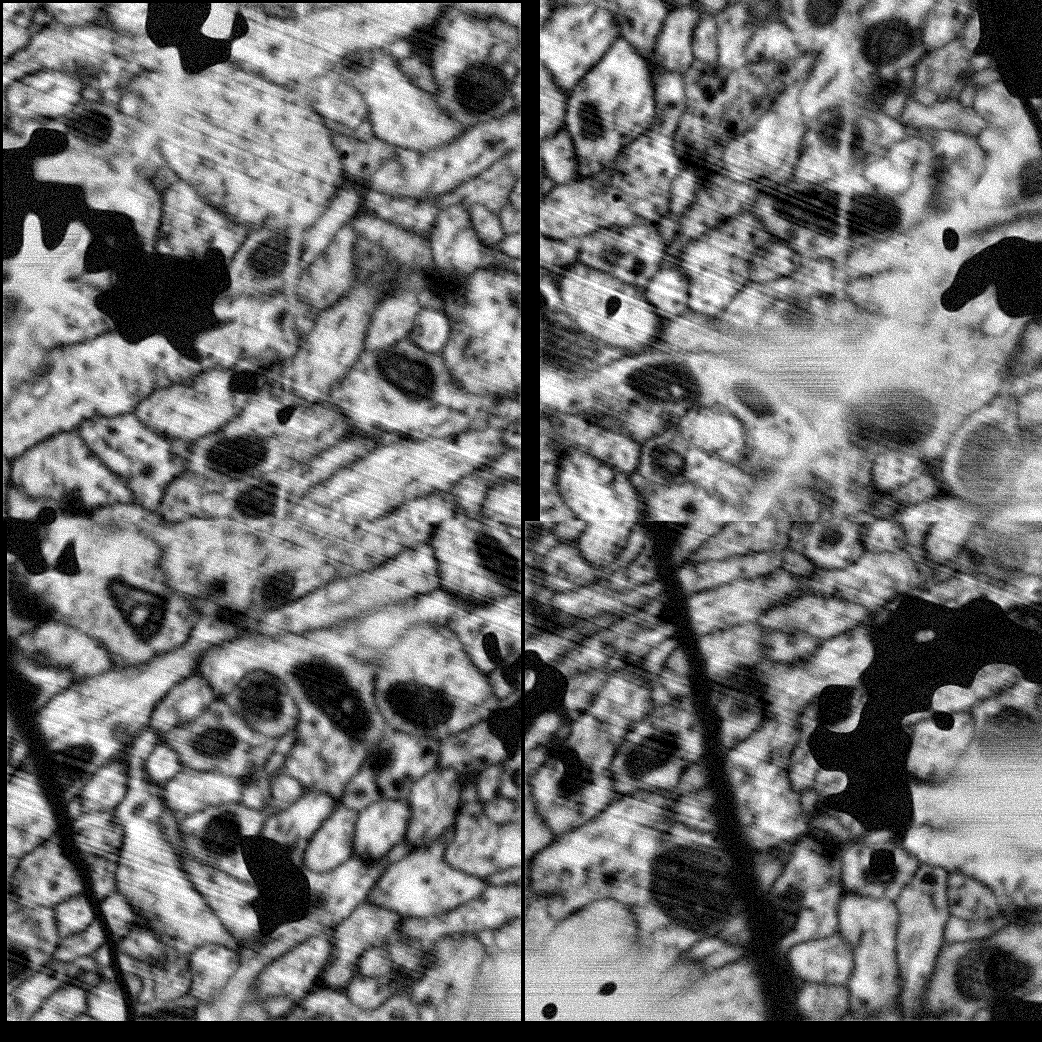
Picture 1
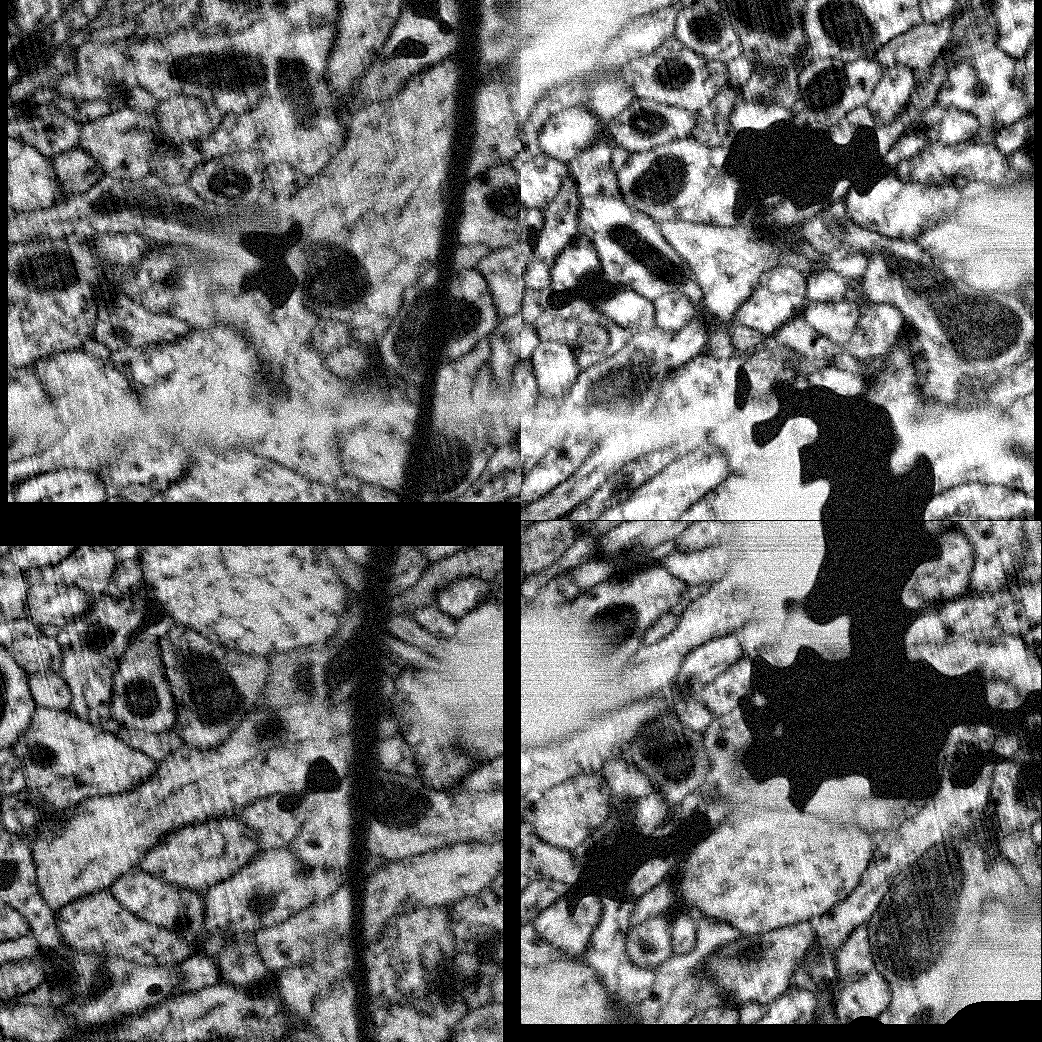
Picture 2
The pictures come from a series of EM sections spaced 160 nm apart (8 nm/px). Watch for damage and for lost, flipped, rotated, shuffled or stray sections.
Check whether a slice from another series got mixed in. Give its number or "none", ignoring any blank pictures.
none

